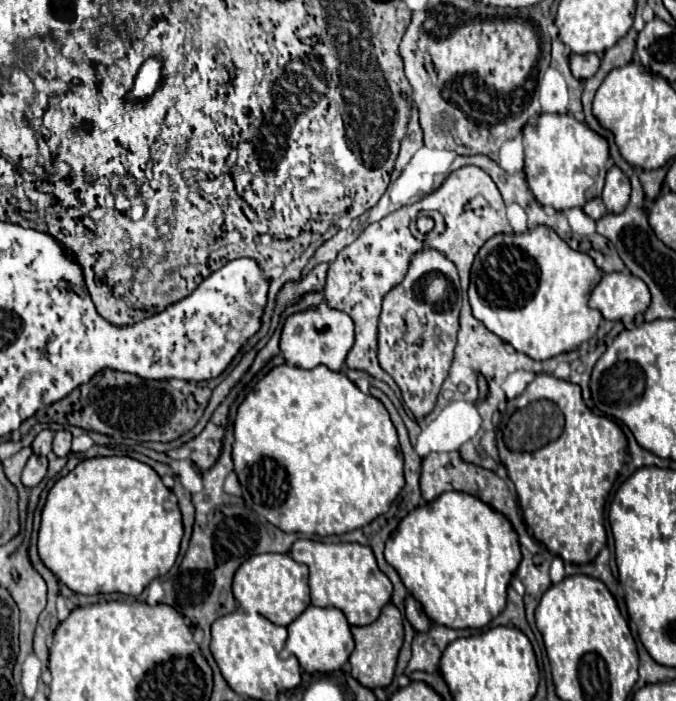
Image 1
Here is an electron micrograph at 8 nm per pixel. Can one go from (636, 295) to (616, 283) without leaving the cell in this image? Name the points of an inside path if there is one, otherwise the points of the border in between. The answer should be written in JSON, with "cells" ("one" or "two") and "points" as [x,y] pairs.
{"cells":"one","points":[[625,292]]}

